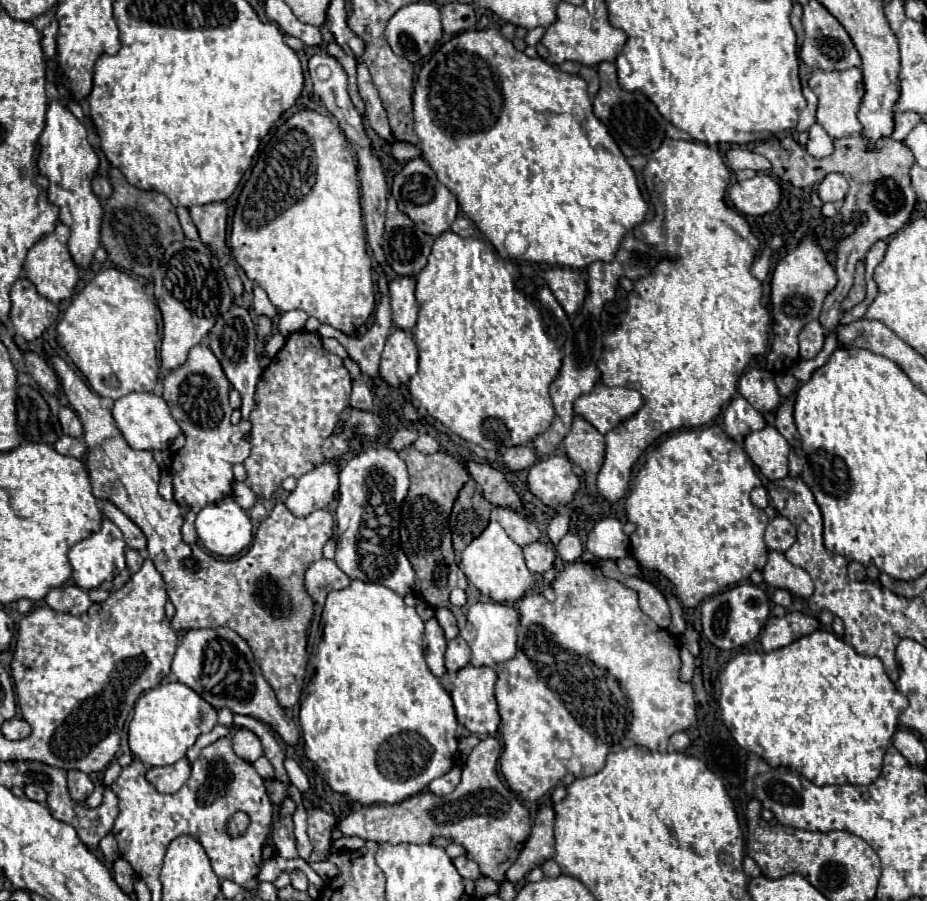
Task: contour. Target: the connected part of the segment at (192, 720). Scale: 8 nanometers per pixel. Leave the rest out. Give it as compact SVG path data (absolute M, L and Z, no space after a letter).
M179 681L163 683L149 689L135 703L135 713L129 723L129 747L139 761L151 767L173 765L185 757L187 749L193 747L201 733L211 731L215 725L217 709L211 709L211 705L207 705L207 701L203 701L193 689L187 689L187 685Z

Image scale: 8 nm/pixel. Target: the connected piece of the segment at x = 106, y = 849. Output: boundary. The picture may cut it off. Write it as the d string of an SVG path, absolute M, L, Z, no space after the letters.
M109 833L103 841L101 841L101 845L99 845L99 849L101 849L101 853L105 855L105 859L107 861L117 861L119 859L119 853L117 853L117 841L115 841L115 837Z

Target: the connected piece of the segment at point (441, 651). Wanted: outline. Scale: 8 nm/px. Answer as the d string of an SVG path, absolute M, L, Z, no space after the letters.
M431 617L429 621L425 621L425 637L423 637L423 643L425 643L425 659L427 659L427 665L429 665L431 673L439 679L445 673L443 657L445 657L447 639L445 639L443 629L439 627L439 623L437 623L435 617Z

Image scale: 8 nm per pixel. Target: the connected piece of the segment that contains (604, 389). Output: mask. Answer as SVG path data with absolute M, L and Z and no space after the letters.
M597 385L591 393L581 395L575 401L575 413L605 435L621 421L633 417L643 407L643 403L643 395L635 389Z

